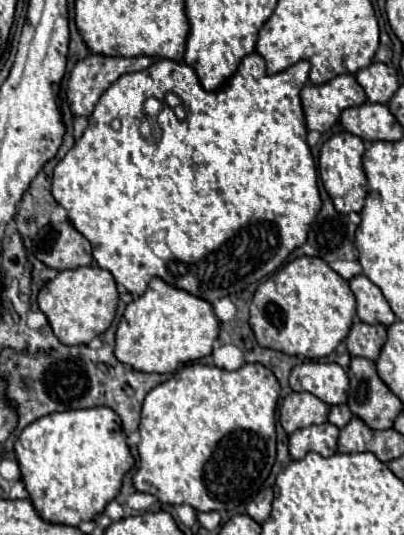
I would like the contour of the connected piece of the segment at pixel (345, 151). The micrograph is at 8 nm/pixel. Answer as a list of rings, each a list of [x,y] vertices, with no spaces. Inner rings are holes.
[[[340,132],[324,142],[320,150],[320,178],[328,192],[328,196],[334,202],[336,212],[350,214],[360,212],[366,200],[366,176],[362,170],[362,154],[364,154],[364,142],[358,136],[352,136],[348,132]]]

